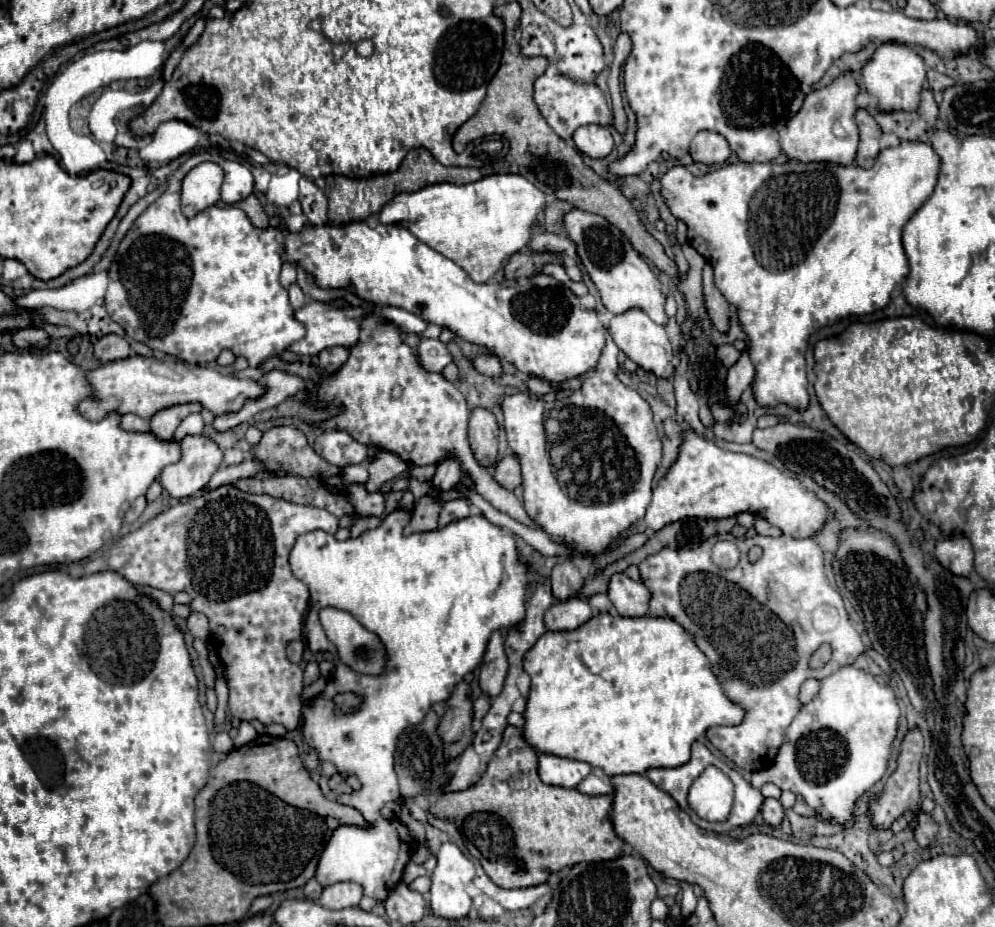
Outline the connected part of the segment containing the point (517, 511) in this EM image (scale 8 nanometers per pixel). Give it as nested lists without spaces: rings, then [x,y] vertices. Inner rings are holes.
[[[368,317],[362,323],[358,345],[350,347],[350,357],[342,369],[334,375],[320,377],[316,399],[328,405],[344,405],[342,415],[322,423],[324,429],[342,429],[358,443],[396,453],[408,465],[430,465],[444,459],[444,455],[456,455],[456,459],[460,459],[460,469],[472,479],[472,491],[518,523],[536,527],[514,493],[500,487],[490,471],[480,467],[474,459],[468,445],[470,411],[464,395],[440,373],[428,373],[420,367],[414,351],[402,341],[396,325],[384,323],[378,317]],[[396,383],[400,385],[398,397],[394,395]]]

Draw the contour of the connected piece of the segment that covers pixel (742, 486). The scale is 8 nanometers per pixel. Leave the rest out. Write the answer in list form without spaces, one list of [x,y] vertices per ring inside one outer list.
[[[686,433],[680,455],[654,489],[654,497],[644,519],[630,531],[644,533],[646,529],[652,529],[656,533],[664,525],[688,517],[724,519],[740,513],[764,517],[770,525],[778,527],[786,537],[792,539],[814,537],[834,517],[834,509],[820,501],[814,491],[804,489],[802,483],[786,469],[752,455],[722,451],[704,437]]]

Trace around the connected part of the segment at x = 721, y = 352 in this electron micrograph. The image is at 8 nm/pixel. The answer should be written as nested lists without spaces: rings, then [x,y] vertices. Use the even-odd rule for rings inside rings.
[[[720,345],[718,349],[716,349],[716,357],[724,363],[724,367],[726,369],[730,369],[734,363],[736,363],[736,359],[740,359],[740,351],[738,349],[734,349],[734,345]]]

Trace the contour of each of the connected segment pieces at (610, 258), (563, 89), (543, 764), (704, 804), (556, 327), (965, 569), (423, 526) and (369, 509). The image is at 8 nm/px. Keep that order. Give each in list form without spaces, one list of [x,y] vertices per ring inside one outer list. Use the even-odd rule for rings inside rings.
[[[578,207],[570,209],[562,221],[568,237],[576,245],[582,265],[598,287],[602,303],[610,313],[618,315],[632,307],[638,307],[646,311],[658,325],[668,323],[668,317],[664,313],[666,297],[662,293],[662,283],[658,281],[646,259],[632,247],[632,243],[628,243],[628,239],[624,239],[624,233],[618,227],[612,227],[612,223],[608,223],[608,219],[604,219],[602,215],[592,215],[588,211],[580,211]]]
[[[540,75],[534,83],[534,101],[540,107],[542,117],[546,119],[546,123],[566,141],[570,143],[572,133],[582,127],[582,125],[602,125],[602,127],[610,127],[614,125],[614,115],[612,109],[606,103],[606,97],[602,93],[602,89],[596,83],[582,83],[576,79],[570,79],[566,75]]]
[[[538,751],[538,775],[548,785],[572,789],[590,773],[590,765],[584,761],[548,755]]]
[[[716,767],[704,769],[688,793],[690,807],[706,821],[724,821],[730,813],[732,799],[732,781]]]
[[[354,221],[354,223],[348,223],[346,229],[342,225],[332,225],[332,223],[324,223],[320,227],[312,227],[312,225],[306,225],[302,227],[300,231],[290,231],[290,229],[284,229],[284,251],[282,251],[282,259],[292,263],[292,265],[298,265],[302,267],[306,273],[314,275],[314,281],[318,287],[322,289],[352,289],[354,295],[358,295],[362,301],[368,301],[368,303],[374,303],[374,305],[392,305],[392,307],[400,307],[404,311],[410,311],[414,315],[420,315],[426,323],[434,323],[434,325],[440,325],[440,327],[448,327],[454,335],[470,341],[470,343],[476,343],[476,345],[482,345],[486,349],[490,349],[494,355],[498,355],[500,359],[506,359],[510,363],[516,365],[516,369],[524,371],[524,373],[530,373],[530,375],[536,375],[540,379],[546,379],[550,383],[564,383],[572,377],[578,377],[578,375],[584,375],[586,371],[594,369],[598,359],[600,359],[600,353],[602,353],[602,347],[604,347],[604,339],[606,339],[606,327],[600,323],[596,311],[588,311],[588,309],[580,309],[578,307],[578,297],[568,291],[562,283],[558,283],[556,279],[548,277],[548,275],[542,275],[538,273],[536,277],[532,279],[522,279],[522,281],[512,281],[512,283],[506,283],[506,285],[500,285],[500,283],[474,283],[468,273],[464,269],[460,269],[456,263],[452,263],[450,259],[446,259],[444,255],[436,253],[434,249],[430,249],[426,243],[422,243],[420,239],[416,239],[406,227],[400,227],[400,225],[384,225],[384,223],[372,223],[368,225],[366,221]]]
[[[964,535],[936,543],[934,555],[936,559],[940,559],[940,565],[948,567],[948,571],[952,571],[954,575],[970,577],[970,573],[974,571],[974,553],[970,541]]]
[[[422,497],[420,501],[416,501],[416,509],[412,513],[408,527],[404,527],[404,533],[412,535],[412,533],[420,533],[420,531],[436,531],[438,513],[440,513],[440,505],[436,501],[432,501],[430,497]]]
[[[352,483],[346,487],[346,495],[348,495],[350,503],[354,505],[356,517],[370,517],[370,515],[380,517],[384,513],[384,497],[378,491],[368,493],[364,485]]]

